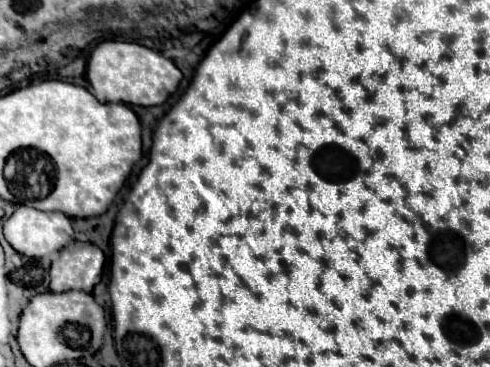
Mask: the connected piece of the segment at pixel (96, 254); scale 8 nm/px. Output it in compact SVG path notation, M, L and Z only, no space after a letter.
M73 241L59 251L57 259L51 263L51 291L63 293L71 289L81 289L91 293L101 281L105 255L93 243Z

